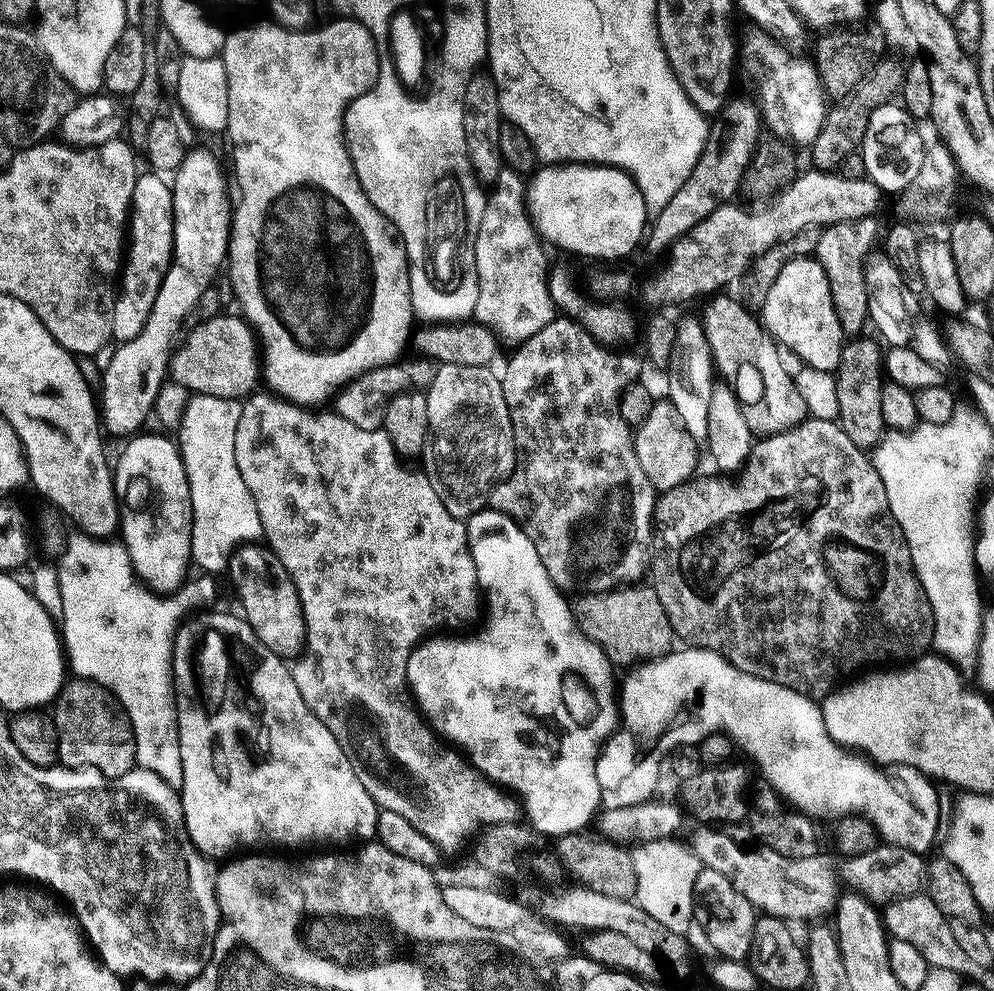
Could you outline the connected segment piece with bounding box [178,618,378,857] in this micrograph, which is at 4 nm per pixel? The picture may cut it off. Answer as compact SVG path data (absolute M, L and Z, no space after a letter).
M229 618L228 632L224 632L224 640L228 640L228 648L232 648L232 652L236 652L236 656L232 656L232 704L208 704L208 708L204 708L204 712L212 712L212 708L220 708L220 716L212 716L212 720L200 720L200 716L196 716L196 720L184 720L184 716L180 716L180 724L184 724L184 737L180 740L180 753L182 754L182 782L178 789L180 797L180 811L182 813L182 828L188 831L188 840L201 852L204 856L224 856L227 857L231 848L244 848L240 850L252 850L255 844L316 844L319 840L360 840L356 842L368 842L375 837L376 834L376 818L378 809L376 803L370 798L370 794L366 790L366 786L362 786L362 782L358 782L358 774L354 774L354 766L346 758L346 754L342 750L342 746L338 746L338 742L334 738L334 734L330 734L330 730L326 730L326 726L319 718L312 713L310 706L306 706L306 702L302 702L302 694L298 694L298 686L294 686L294 678L292 677L291 667L279 656L274 655L270 650L266 650L266 646L262 646L257 640L254 630L248 625L248 621L243 618Z

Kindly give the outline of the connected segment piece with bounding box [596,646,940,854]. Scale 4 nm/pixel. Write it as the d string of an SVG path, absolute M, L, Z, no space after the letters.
M684 646L684 647L681 647L681 649L682 649L681 652L678 652L678 650L672 650L670 653L668 653L668 655L664 655L660 659L654 659L651 662L637 663L635 667L631 669L631 671L633 672L630 673L629 676L625 678L624 685L622 685L621 688L619 685L618 716L619 716L619 719L622 721L622 723L619 725L619 727L617 727L616 731L613 732L612 735L609 736L608 739L604 741L602 745L602 751L601 751L600 757L598 757L596 760L596 777L598 778L598 786L600 787L600 795L598 797L599 803L602 802L605 804L606 807L613 808L613 810L619 810L622 808L633 808L635 804L643 804L653 799L652 791L654 791L656 788L656 743L658 743L659 740L663 738L663 736L665 736L665 738L668 740L677 740L677 742L680 744L686 744L682 746L696 746L700 743L701 740L706 739L708 735L712 735L715 732L722 732L731 738L733 745L735 745L735 747L739 749L739 751L741 748L741 750L744 751L745 754L748 755L749 758L752 759L753 762L756 763L758 767L760 767L760 772L762 775L765 776L766 779L768 779L769 786L772 787L774 791L781 792L781 794L784 795L785 798L788 799L790 803L792 803L789 805L791 805L793 809L799 810L801 813L804 813L804 814L813 814L812 812L816 812L822 809L826 812L830 812L830 811L836 812L835 814L863 814L865 817L867 817L869 821L871 821L872 825L876 827L879 839L883 841L883 843L893 844L894 846L898 846L899 848L905 848L906 850L910 850L911 852L919 852L921 854L927 853L926 851L927 848L930 847L931 844L935 842L936 831L938 831L940 828L940 796L938 793L936 792L930 793L928 796L928 800L926 797L920 796L917 798L916 804L915 804L915 802L912 801L910 797L908 797L908 788L906 785L895 784L895 782L892 781L891 778L888 777L886 773L884 773L887 771L879 770L873 763L865 762L863 759L860 759L857 755L854 755L851 751L848 751L847 749L840 747L839 744L836 744L832 741L832 739L830 738L830 734L828 733L828 731L826 730L826 726L824 725L824 713L822 711L821 705L817 703L817 701L811 700L809 696L803 696L802 694L798 694L797 692L795 692L794 690L790 690L786 686L778 686L774 682L766 682L762 678L754 678L750 674L746 674L742 670L738 670L733 666L733 664L731 664L730 662L726 662L724 659L721 658L721 656L719 656L718 654L714 654L710 650L702 650L701 648L694 648L691 646Z

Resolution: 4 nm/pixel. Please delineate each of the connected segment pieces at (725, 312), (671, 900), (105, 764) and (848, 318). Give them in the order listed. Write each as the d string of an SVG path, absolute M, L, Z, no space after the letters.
M716 294L707 301L702 315L704 336L709 342L709 350L712 353L712 362L717 373L720 372L725 381L730 385L741 404L743 418L746 424L756 436L772 435L785 432L787 428L794 427L808 416L806 402L796 389L794 378L782 370L782 364L778 359L778 346L774 340L763 330L761 323L749 309L745 308L739 299L732 300L728 294Z
M651 838L645 839L643 842L640 842L640 845L638 845L636 849L632 848L630 853L632 855L632 862L634 864L634 878L636 879L636 892L634 895L634 900L638 905L639 911L643 913L643 915L654 918L656 922L660 922L660 924L666 927L671 932L671 934L678 934L683 936L687 935L687 931L692 926L692 900L694 904L694 897L696 896L696 879L698 878L698 874L700 873L702 867L697 853L693 851L692 848L690 850L686 845L679 844L678 841L671 840L671 838L665 838L662 840L653 840Z
M69 679L60 689L52 710L50 719L57 728L57 754L63 767L95 770L105 778L119 778L132 771L136 764L132 723L107 688L93 680Z
M864 218L859 222L830 224L819 234L820 241L816 244L815 259L826 270L830 282L830 292L834 298L834 306L838 314L838 322L844 327L845 333L856 334L861 331L868 319L868 284L864 280L866 259L864 255L872 244L871 219Z

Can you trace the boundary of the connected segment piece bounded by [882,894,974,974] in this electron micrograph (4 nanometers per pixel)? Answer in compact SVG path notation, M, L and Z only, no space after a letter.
M927 894L901 896L891 901L885 908L888 909L883 909L882 923L887 935L893 941L896 939L909 944L914 950L913 953L928 963L929 969L953 974L973 971L974 965L965 958L952 938L949 917L945 916L943 910L932 901L931 896Z

